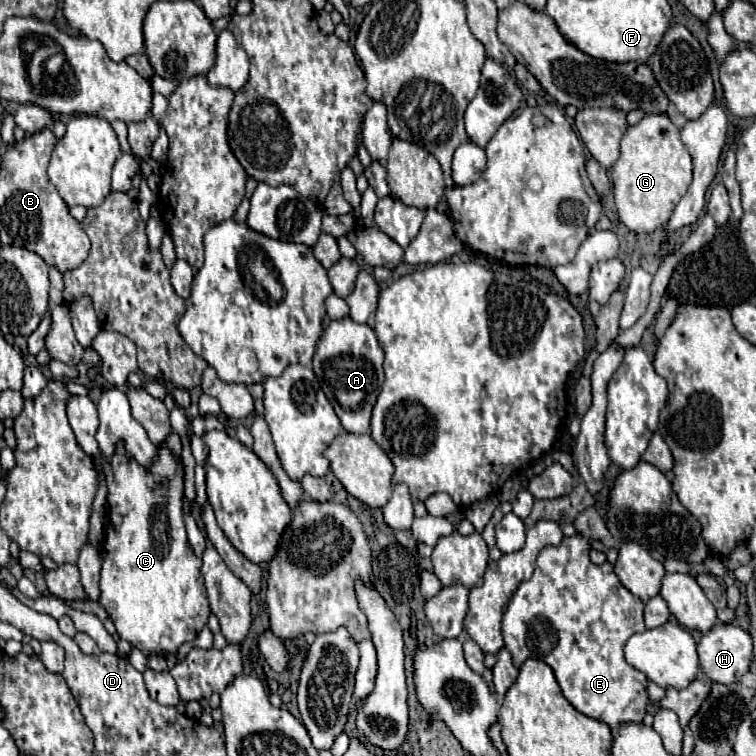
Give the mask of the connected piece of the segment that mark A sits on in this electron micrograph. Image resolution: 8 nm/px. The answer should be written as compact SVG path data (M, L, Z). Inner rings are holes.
M341 318L333 320L325 330L319 348L313 356L313 372L319 378L321 390L331 402L341 426L353 434L369 434L369 418L377 394L385 382L383 374L383 348L367 324L357 324L353 320Z

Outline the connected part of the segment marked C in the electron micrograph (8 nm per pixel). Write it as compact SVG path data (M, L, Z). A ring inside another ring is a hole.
M159 446L159 456L151 466L151 472L143 472L143 468L135 464L135 460L123 456L123 448L119 448L111 462L101 460L101 468L109 488L107 502L111 508L111 526L115 538L107 538L101 550L103 566L99 604L113 620L117 634L133 648L141 650L145 656L175 654L181 644L193 642L197 638L199 630L207 624L207 618L211 614L201 574L201 558L193 554L183 522L183 466L169 450Z

